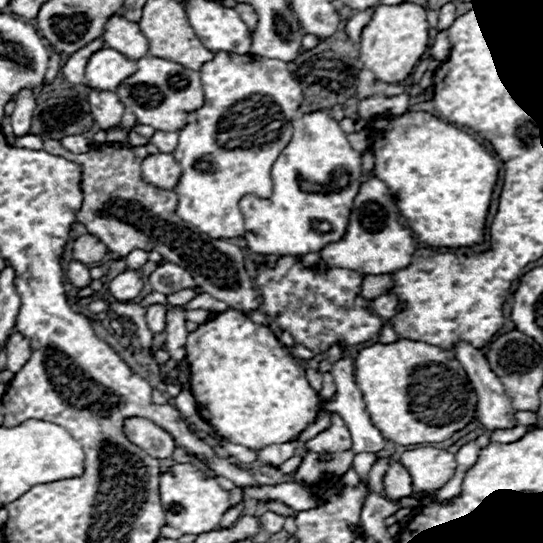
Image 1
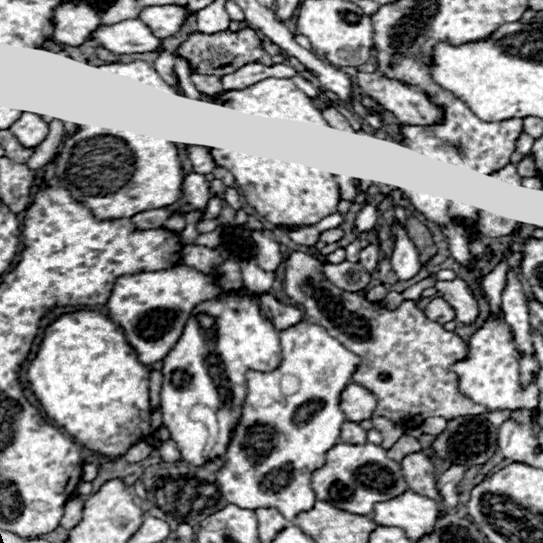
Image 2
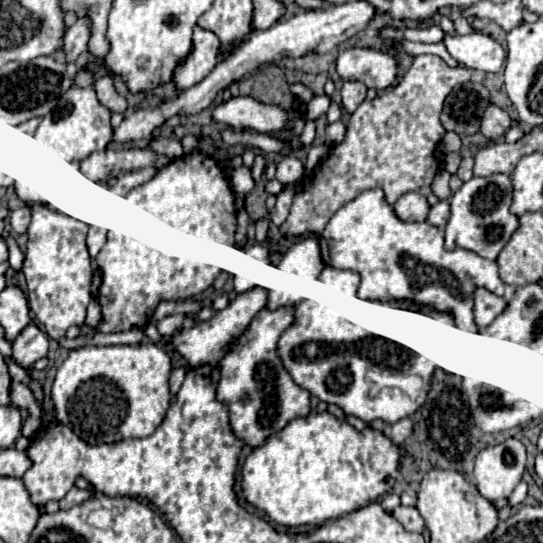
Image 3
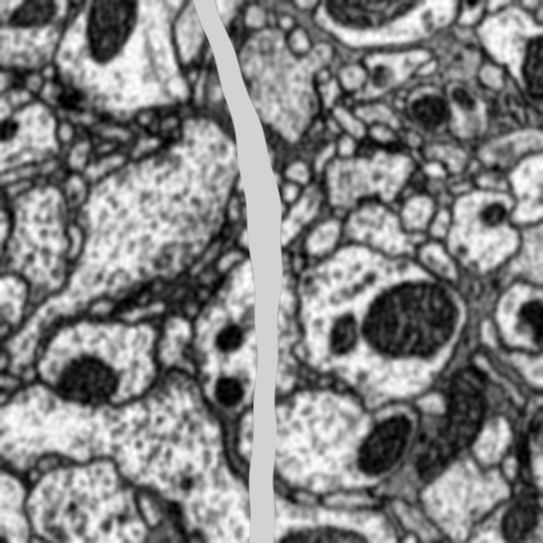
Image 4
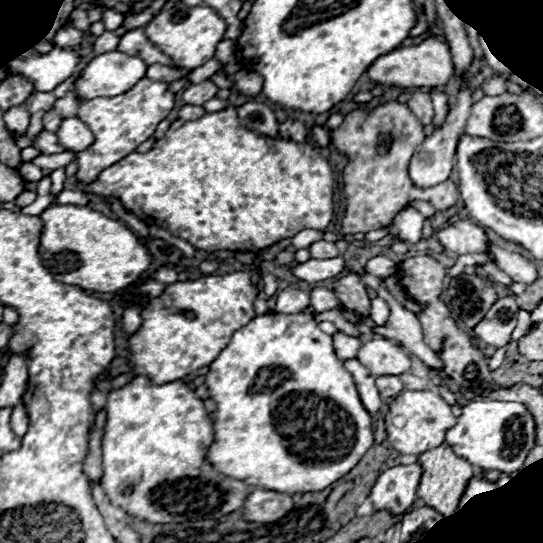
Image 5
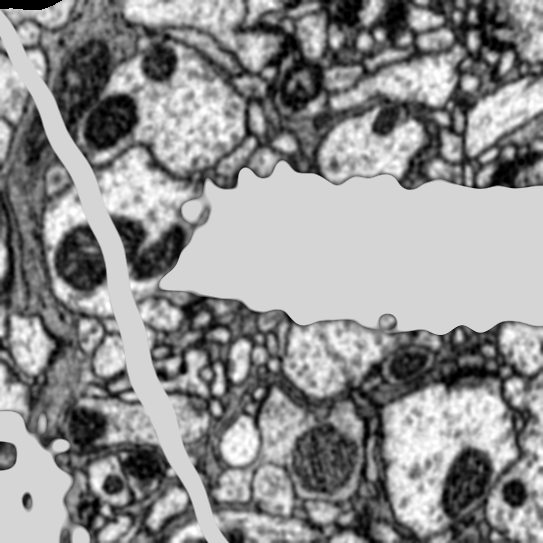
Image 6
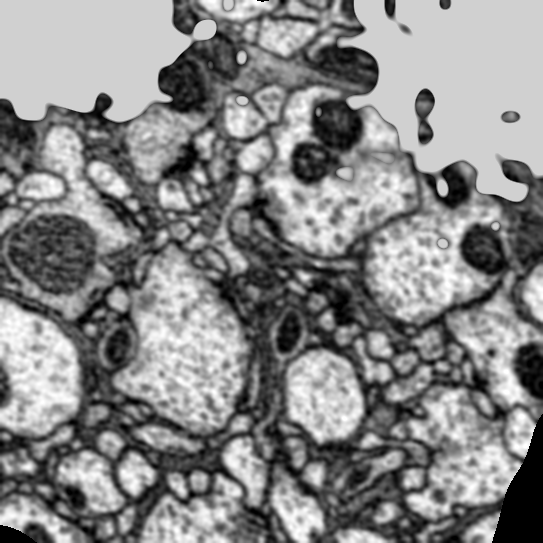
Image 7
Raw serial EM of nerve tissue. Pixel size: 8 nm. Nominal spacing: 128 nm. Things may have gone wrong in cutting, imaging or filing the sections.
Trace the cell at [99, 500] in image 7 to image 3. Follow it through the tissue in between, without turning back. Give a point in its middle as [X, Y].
[80, 125]

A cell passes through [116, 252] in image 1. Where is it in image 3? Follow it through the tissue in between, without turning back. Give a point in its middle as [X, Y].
[391, 144]

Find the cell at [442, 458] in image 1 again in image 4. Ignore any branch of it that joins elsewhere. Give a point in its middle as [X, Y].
[10, 292]

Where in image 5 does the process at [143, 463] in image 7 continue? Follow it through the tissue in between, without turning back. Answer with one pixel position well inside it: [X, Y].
[108, 75]

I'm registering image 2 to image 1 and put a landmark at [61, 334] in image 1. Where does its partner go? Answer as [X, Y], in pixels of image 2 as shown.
[462, 231]

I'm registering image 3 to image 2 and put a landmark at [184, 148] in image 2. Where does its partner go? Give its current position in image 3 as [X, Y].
[109, 334]

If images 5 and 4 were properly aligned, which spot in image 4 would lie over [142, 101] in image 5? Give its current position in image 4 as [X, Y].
[39, 215]

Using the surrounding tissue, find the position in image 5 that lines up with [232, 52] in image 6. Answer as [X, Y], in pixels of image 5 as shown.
[84, 434]

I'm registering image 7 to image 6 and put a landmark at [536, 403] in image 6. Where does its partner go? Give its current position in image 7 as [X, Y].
[23, 458]

